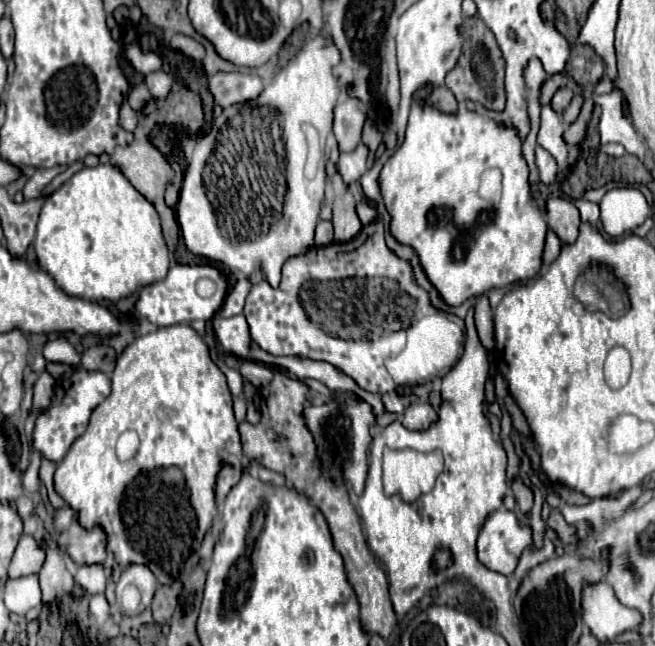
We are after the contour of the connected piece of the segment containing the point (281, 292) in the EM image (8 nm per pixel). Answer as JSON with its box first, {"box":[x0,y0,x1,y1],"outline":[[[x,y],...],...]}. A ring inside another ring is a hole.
{"box":[244,219,430,395],"outline":[[[378,219],[362,227],[360,235],[356,235],[352,243],[312,247],[306,255],[290,257],[282,267],[278,289],[272,289],[266,281],[252,285],[246,297],[244,315],[250,325],[252,341],[256,341],[264,351],[272,355],[300,355],[328,361],[350,375],[362,389],[384,395],[396,389],[392,375],[384,367],[384,359],[392,357],[400,349],[402,337],[414,321],[418,303],[424,307],[426,315],[426,311],[430,311],[430,295],[416,285],[410,261],[396,257],[388,249],[384,241],[384,223]]]}

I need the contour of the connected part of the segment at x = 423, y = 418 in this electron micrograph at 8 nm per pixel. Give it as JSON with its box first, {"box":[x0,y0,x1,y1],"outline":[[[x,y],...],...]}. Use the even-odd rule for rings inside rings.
{"box":[404,403,438,431],"outline":[[[414,403],[406,409],[404,413],[404,427],[408,429],[416,429],[416,431],[426,431],[434,421],[438,419],[436,411],[432,409],[430,403]]]}

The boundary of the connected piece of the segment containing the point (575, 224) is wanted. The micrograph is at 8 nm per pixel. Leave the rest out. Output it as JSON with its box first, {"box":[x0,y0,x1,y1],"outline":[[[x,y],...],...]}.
{"box":[546,197,580,245],"outline":[[[548,197],[546,199],[546,221],[548,227],[558,235],[562,245],[574,243],[580,227],[578,207],[566,197]]]}

